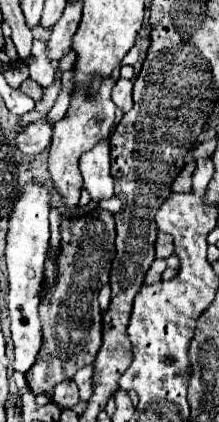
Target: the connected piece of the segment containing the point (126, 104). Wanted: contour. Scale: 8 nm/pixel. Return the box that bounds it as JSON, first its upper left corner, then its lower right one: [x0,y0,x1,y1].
[111,79,133,111]

